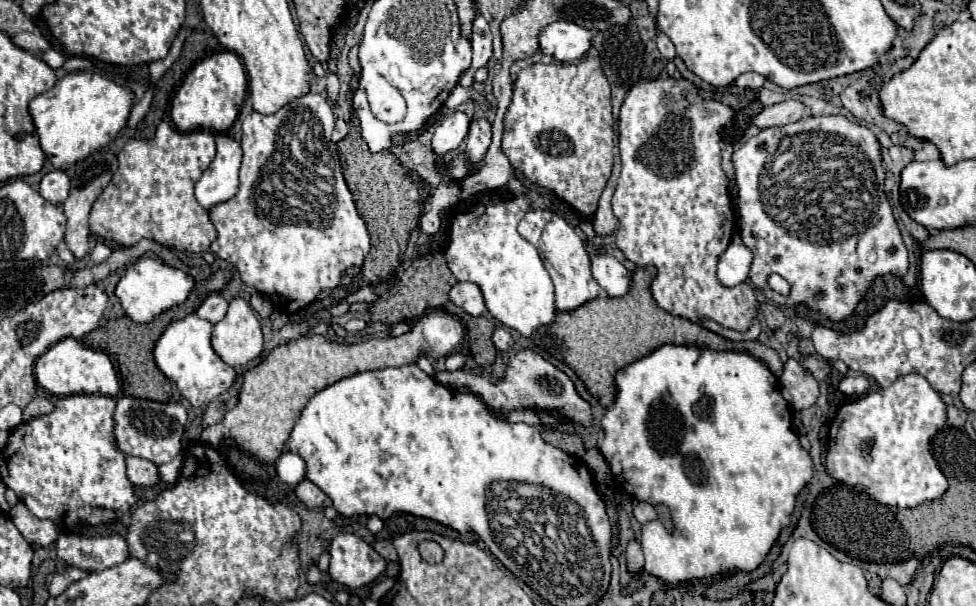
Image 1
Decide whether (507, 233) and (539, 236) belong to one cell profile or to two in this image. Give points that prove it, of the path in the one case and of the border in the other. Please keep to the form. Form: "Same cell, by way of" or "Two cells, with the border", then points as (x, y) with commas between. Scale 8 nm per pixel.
Two cells, with the border (532, 210), (518, 224), (518, 232), (523, 239), (526, 239), (537, 248), (545, 264), (545, 269), (547, 269), (553, 280), (555, 307), (558, 311)

